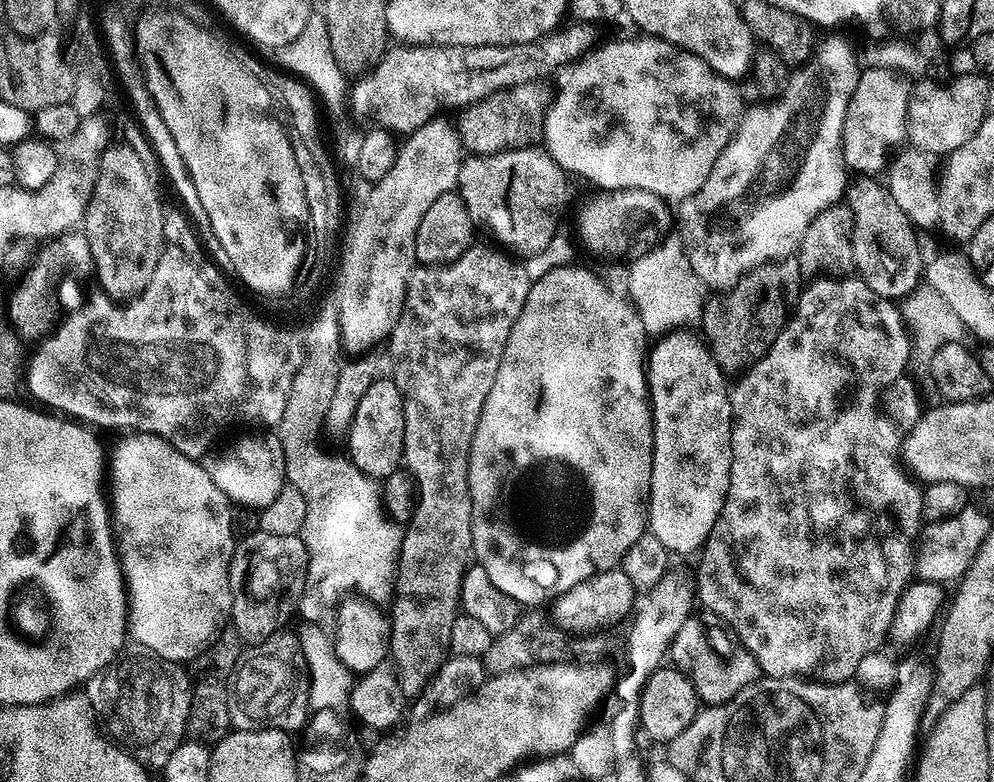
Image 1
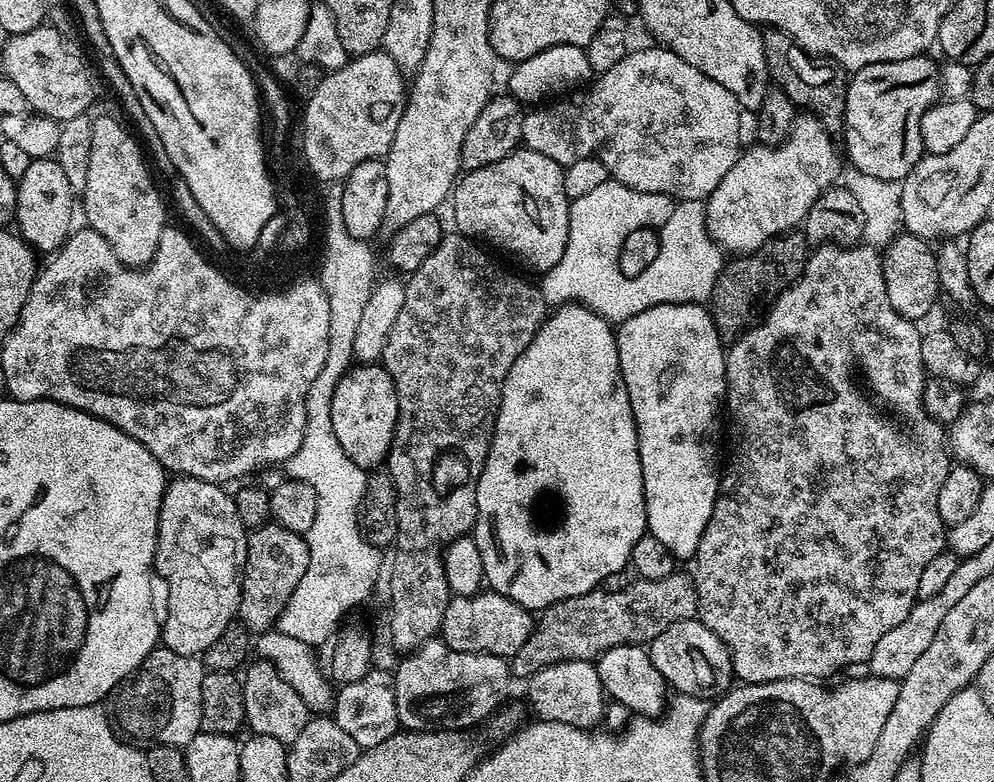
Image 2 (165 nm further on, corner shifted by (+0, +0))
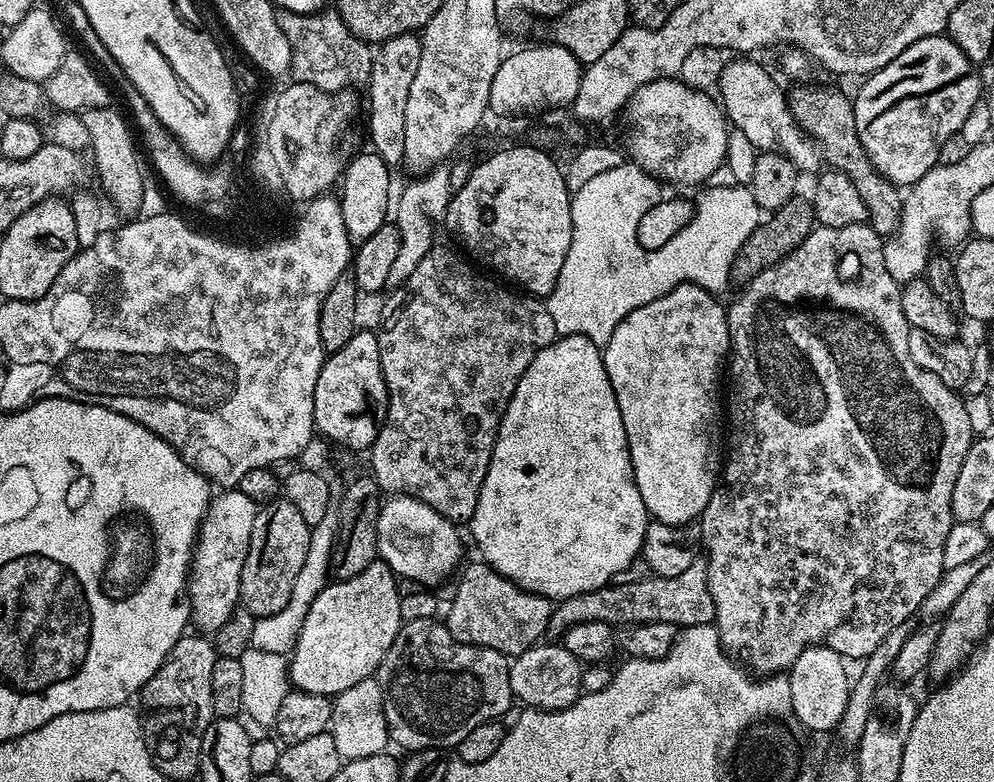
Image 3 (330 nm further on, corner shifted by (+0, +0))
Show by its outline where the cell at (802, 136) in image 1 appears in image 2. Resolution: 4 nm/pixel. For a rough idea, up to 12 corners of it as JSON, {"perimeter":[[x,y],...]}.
{"perimeter":[[798,118],[706,197],[728,254],[799,229],[841,179],[833,137]]}

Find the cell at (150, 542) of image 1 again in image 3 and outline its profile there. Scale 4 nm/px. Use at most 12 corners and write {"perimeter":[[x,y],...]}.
{"perimeter":[[211,497],[186,589],[215,634],[240,604],[258,504]]}

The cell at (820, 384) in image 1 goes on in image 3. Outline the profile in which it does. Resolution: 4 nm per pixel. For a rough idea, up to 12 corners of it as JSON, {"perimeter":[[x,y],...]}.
{"perimeter":[[871,223],[727,305],[724,651],[863,661],[974,439]]}

